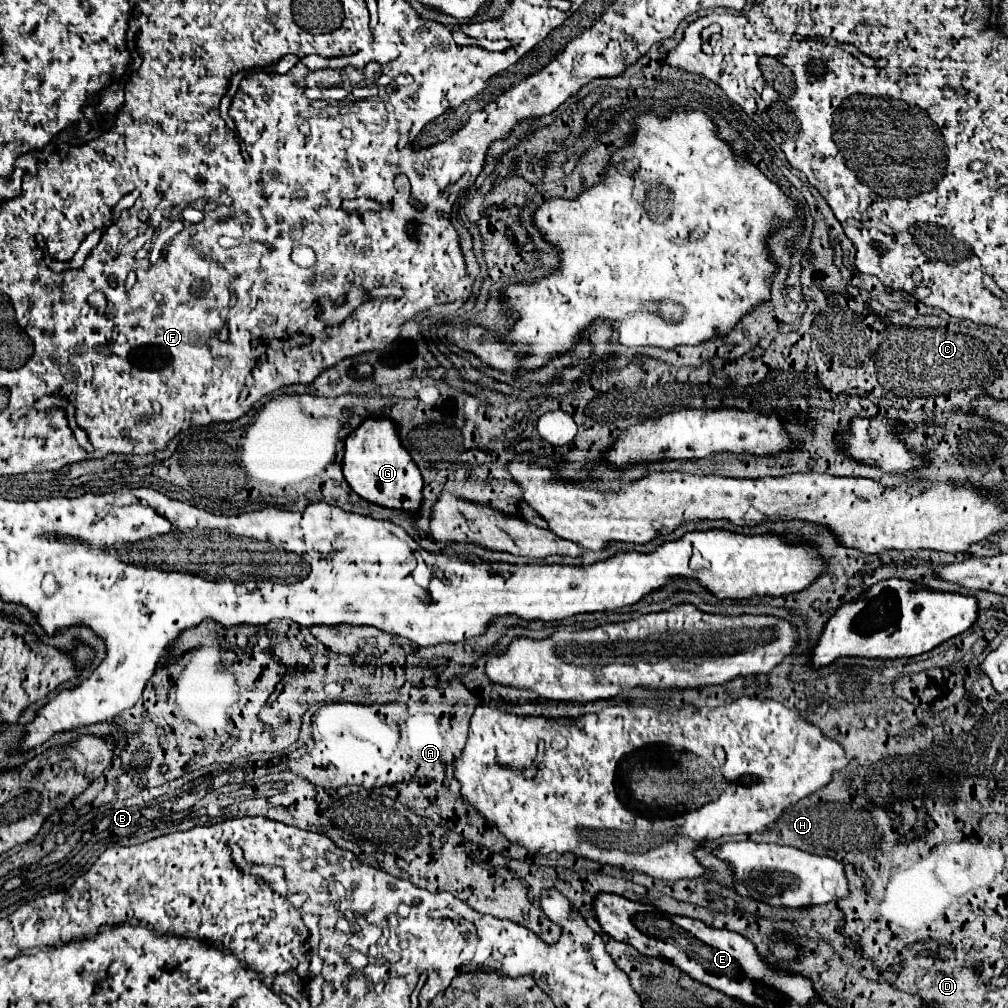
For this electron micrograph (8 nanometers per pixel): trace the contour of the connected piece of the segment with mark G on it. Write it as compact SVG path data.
M388 418L364 420L364 424L360 424L360 428L356 428L346 438L346 454L342 468L346 482L360 498L384 508L410 512L414 516L420 512L424 480L420 476L416 462L400 444L398 430L392 420Z

